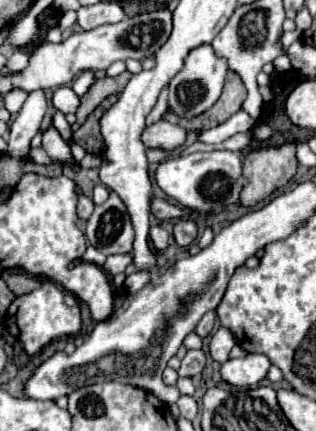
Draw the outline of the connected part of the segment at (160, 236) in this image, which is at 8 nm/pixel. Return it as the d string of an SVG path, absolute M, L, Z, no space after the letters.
M160 224L150 228L149 238L153 243L154 249L156 249L155 251L165 250L166 246L168 246L168 232Z

